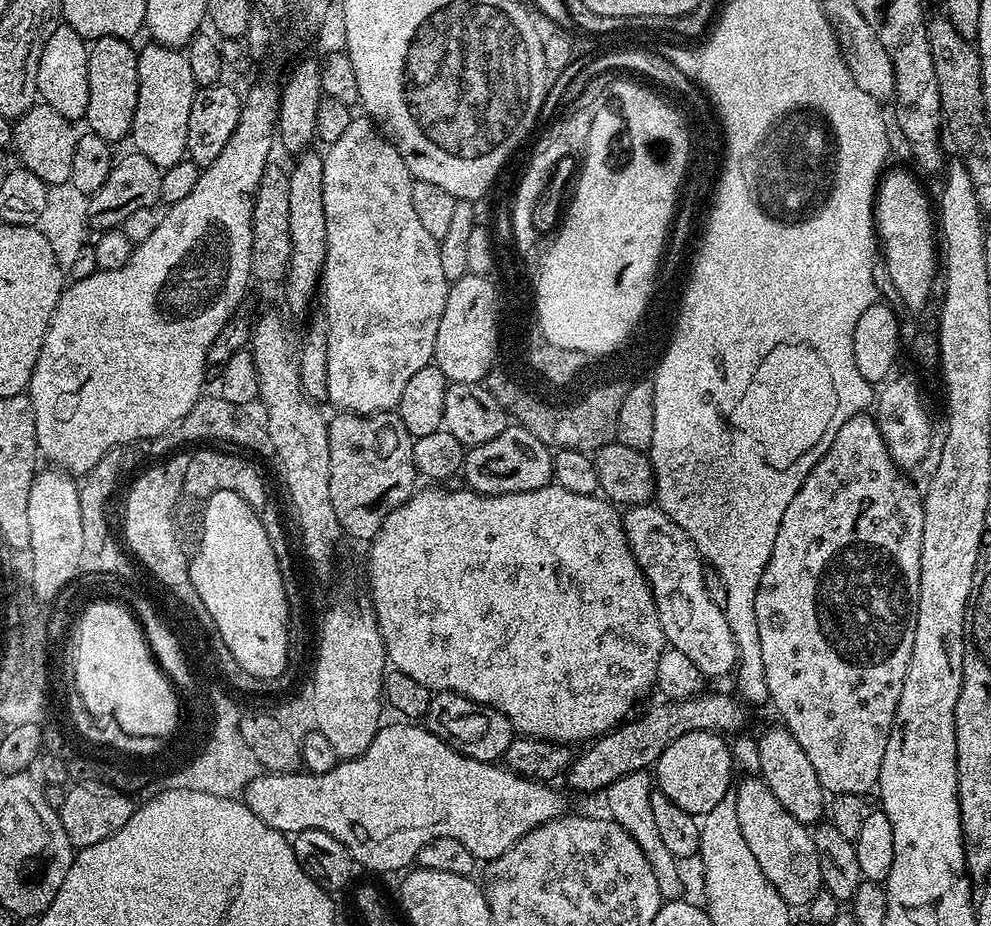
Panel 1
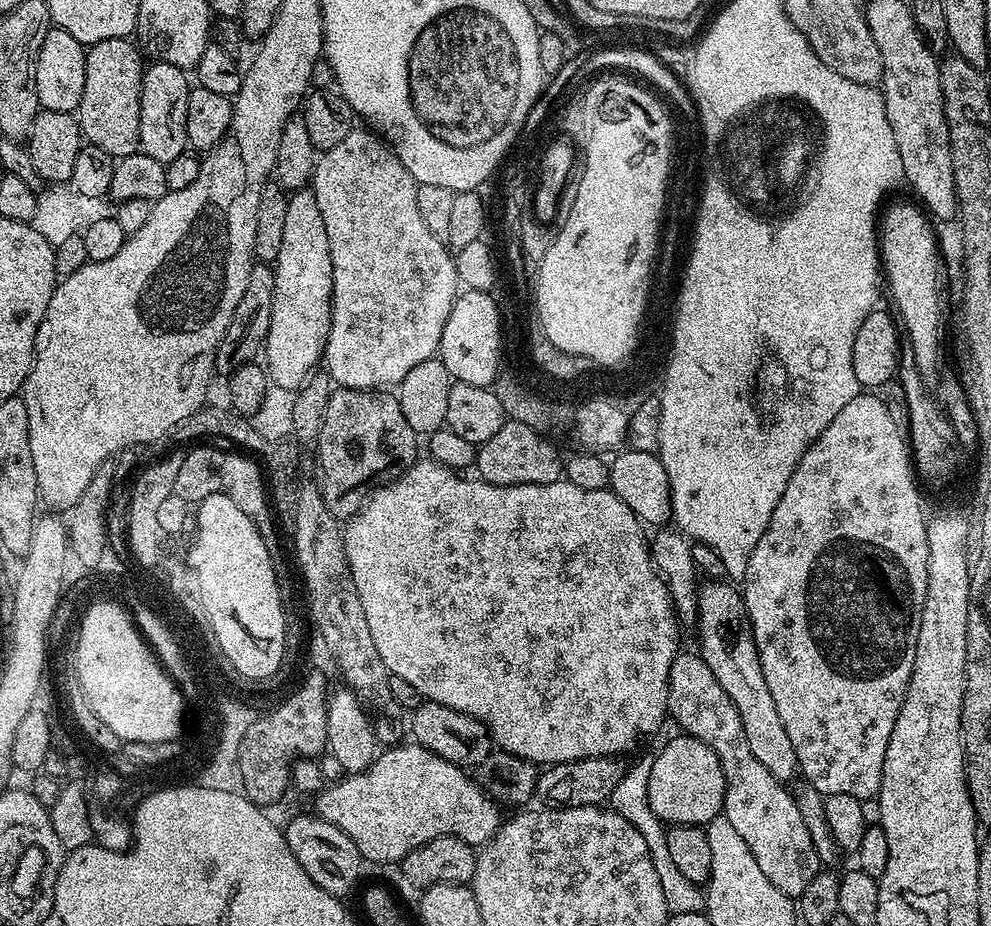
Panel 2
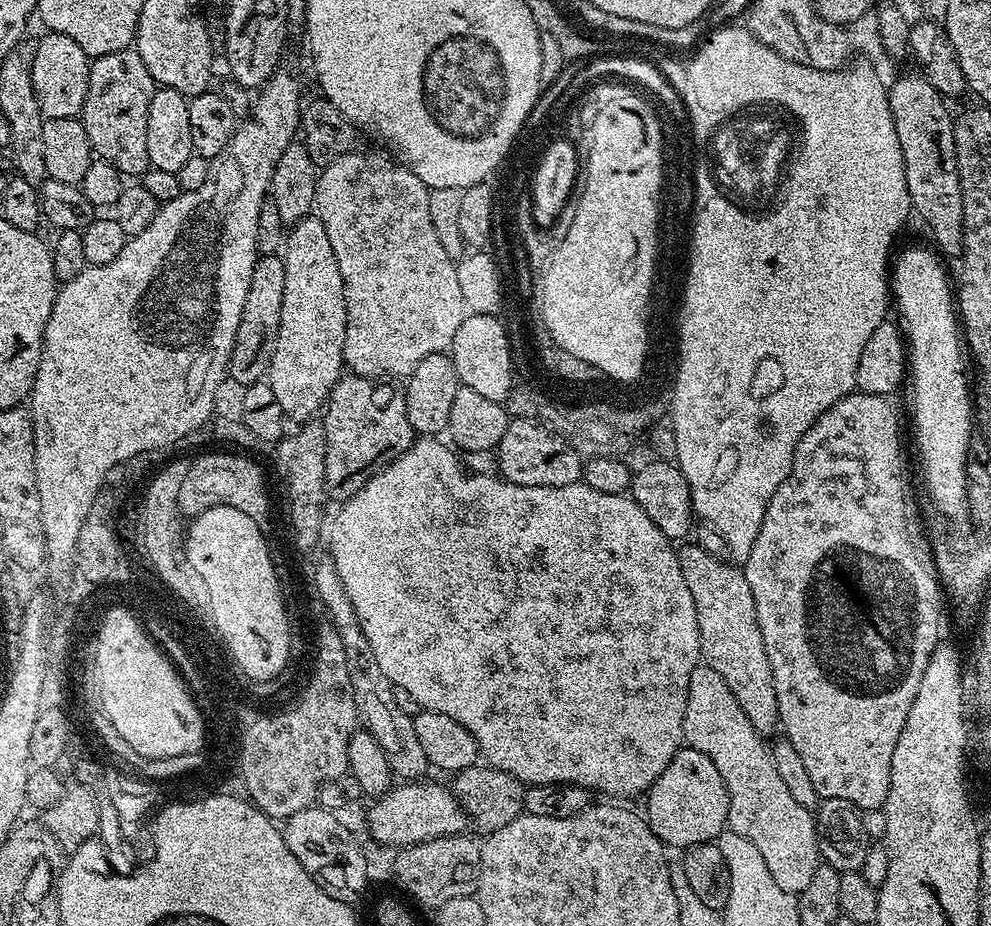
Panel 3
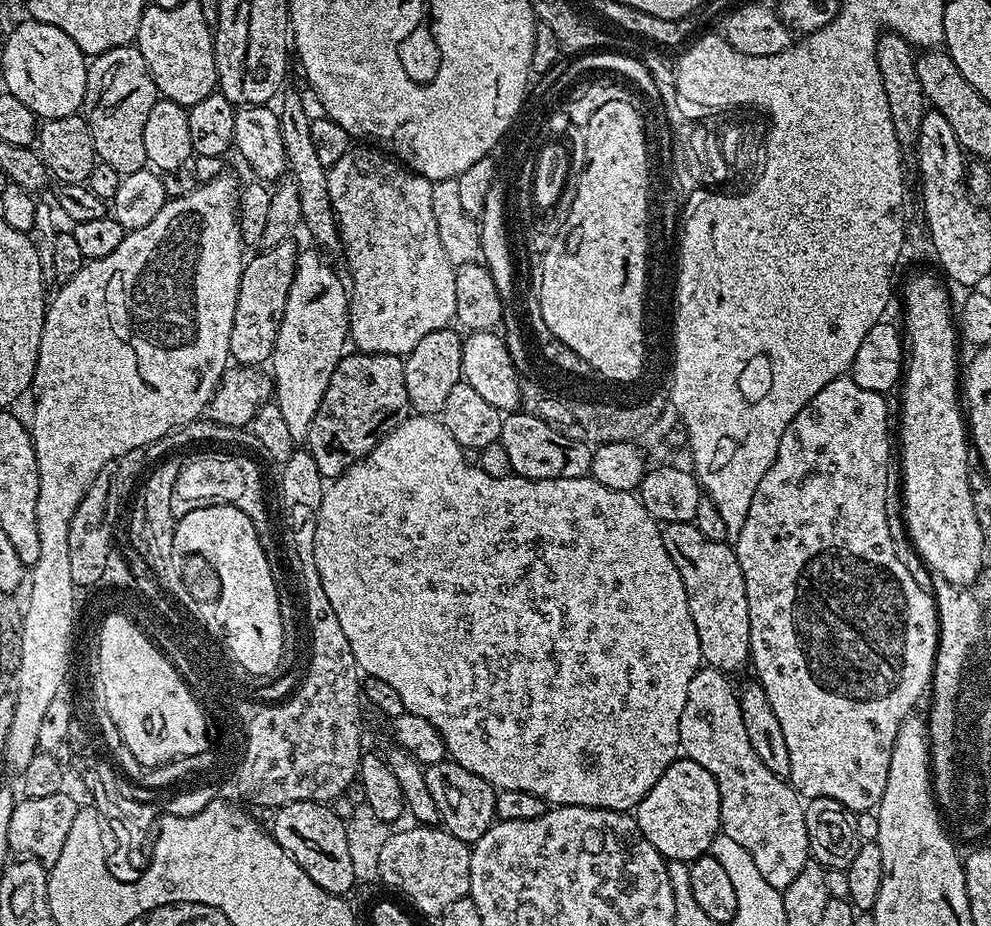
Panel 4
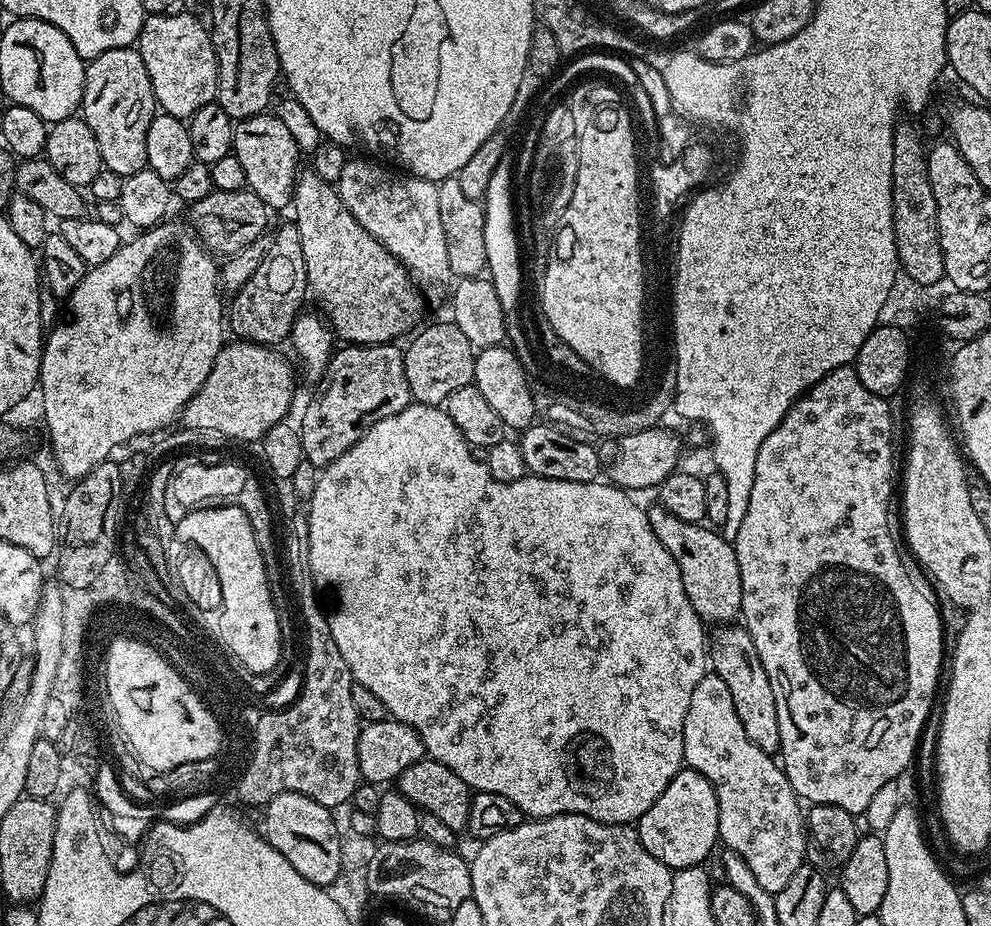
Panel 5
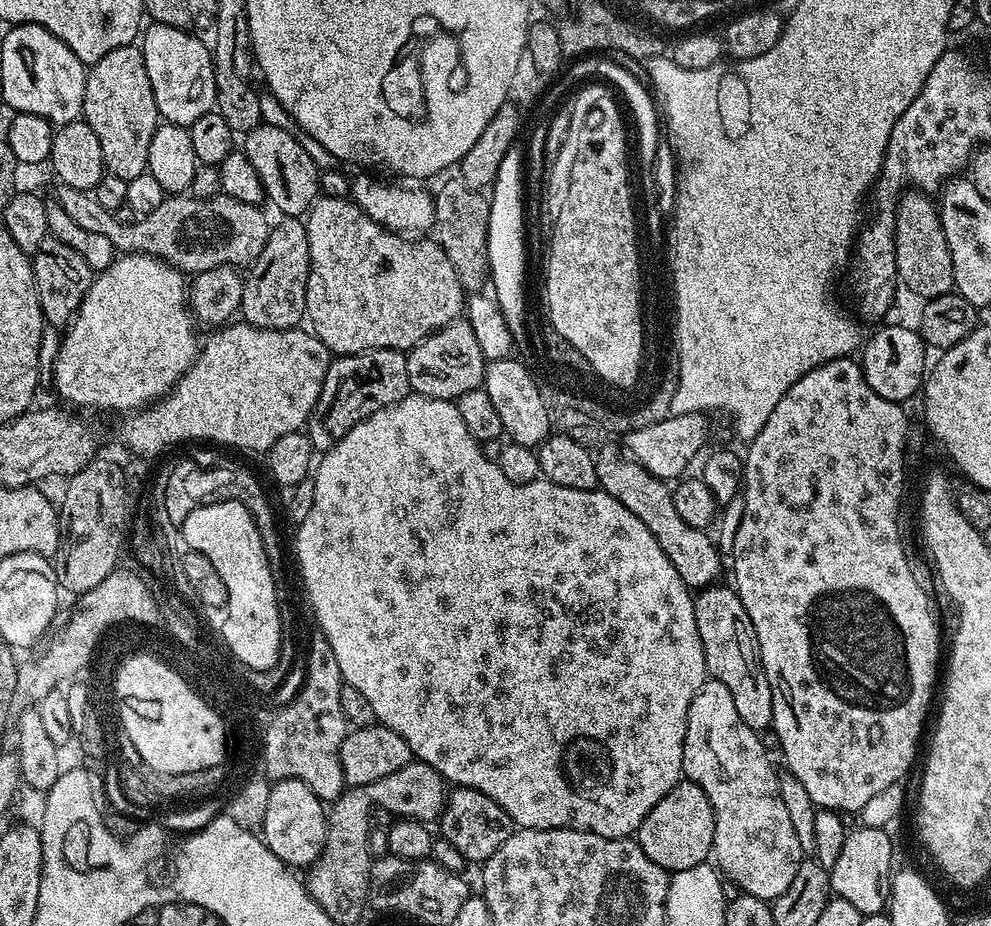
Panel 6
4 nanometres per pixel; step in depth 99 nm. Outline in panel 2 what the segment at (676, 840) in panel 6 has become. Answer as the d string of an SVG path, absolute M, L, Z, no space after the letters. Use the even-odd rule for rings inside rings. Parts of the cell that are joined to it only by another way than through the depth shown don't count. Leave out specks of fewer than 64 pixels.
M687 734L676 737L652 760L650 770L650 810L665 825L698 824L707 826L724 810L726 778L718 754L706 742Z

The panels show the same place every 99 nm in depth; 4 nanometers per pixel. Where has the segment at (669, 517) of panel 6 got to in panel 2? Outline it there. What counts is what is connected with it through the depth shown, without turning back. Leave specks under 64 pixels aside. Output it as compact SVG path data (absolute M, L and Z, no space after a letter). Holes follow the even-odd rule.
M712 578L701 583L696 598L696 620L700 624L700 648L698 655L714 670L718 686L726 690L730 702L742 718L742 730L746 730L746 743L754 758L774 774L781 782L789 782L798 776L800 763L794 754L794 746L782 726L782 717L774 706L770 686L766 686L766 674L762 674L762 662L758 658L758 646L752 637L752 623L744 605L741 589L735 583Z

